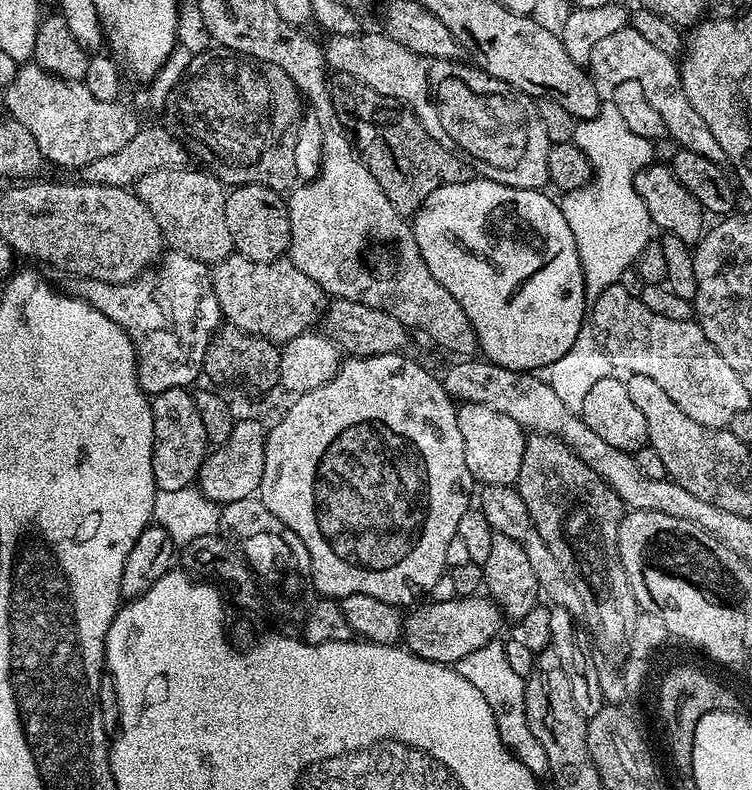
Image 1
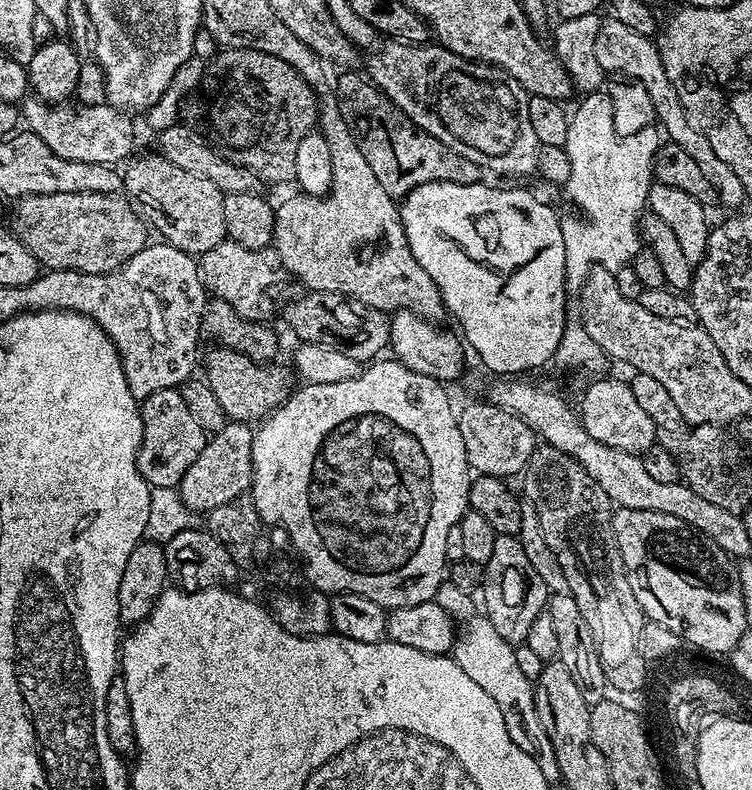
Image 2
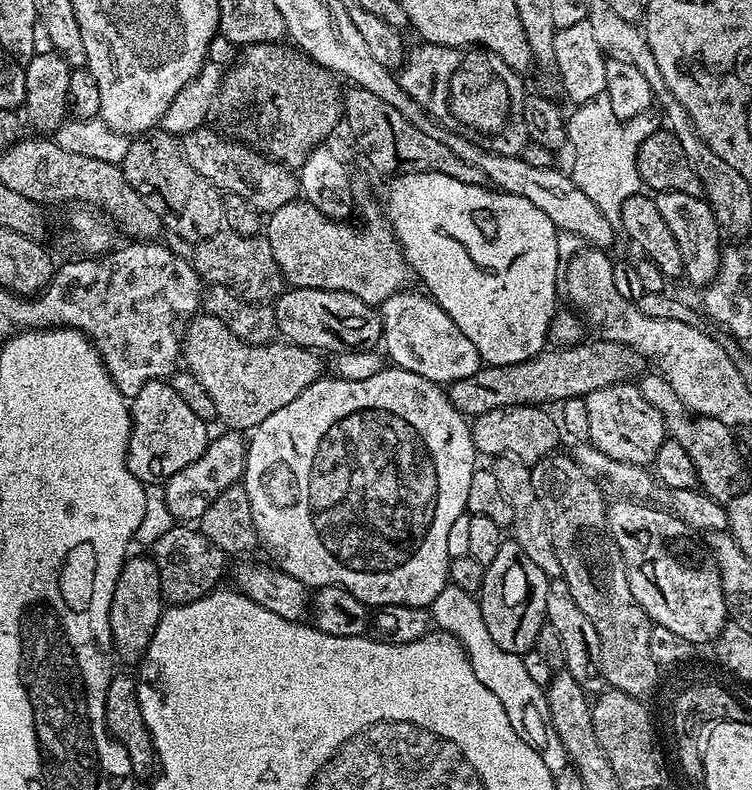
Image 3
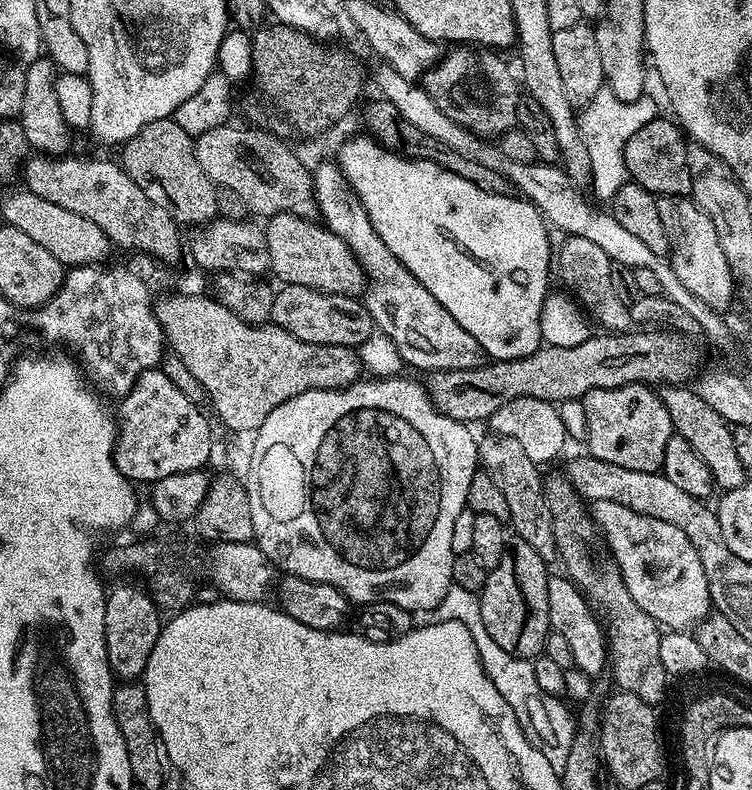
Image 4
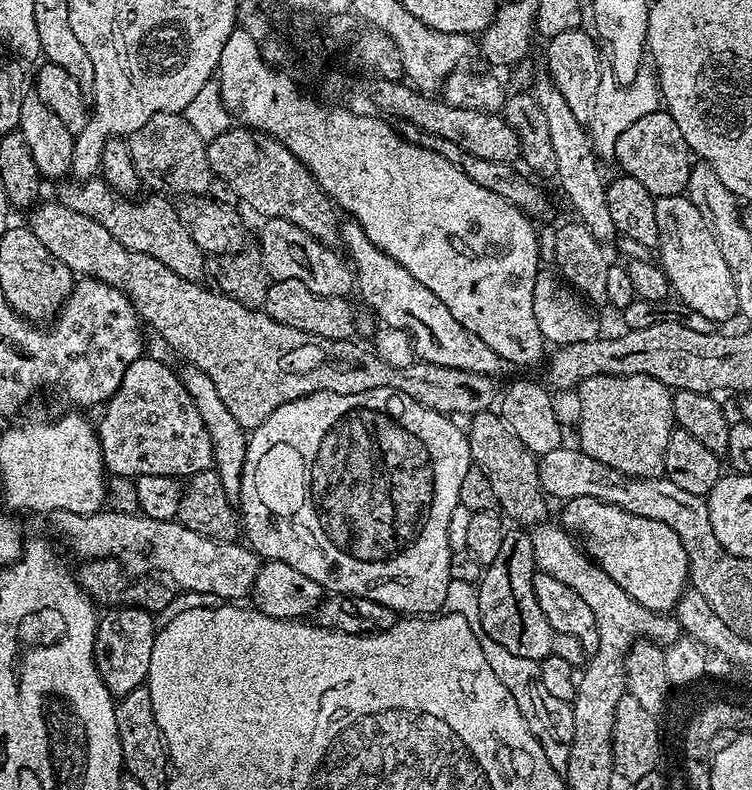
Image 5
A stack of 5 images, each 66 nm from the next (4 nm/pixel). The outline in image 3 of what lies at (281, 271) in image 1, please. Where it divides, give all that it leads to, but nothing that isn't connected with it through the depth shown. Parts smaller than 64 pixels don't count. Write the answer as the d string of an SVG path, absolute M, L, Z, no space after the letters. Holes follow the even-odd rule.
M222 230L210 238L199 241L195 245L195 248L196 253L191 253L190 256L192 268L200 275L201 281L205 285L221 284L227 288L232 288L236 292L239 292L245 301L248 302L260 302L263 301L263 296L272 298L277 295L278 289L281 287L279 284L282 284L282 277L278 262L274 262L274 250L270 250L270 242L268 241L267 235L243 236L237 232Z

